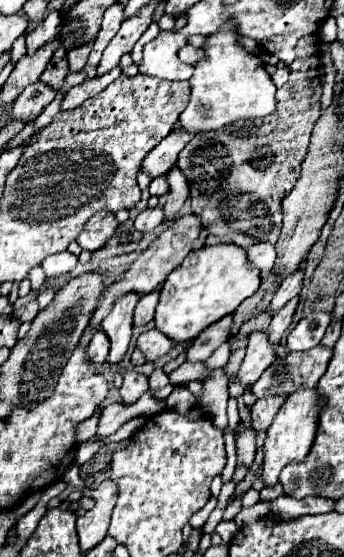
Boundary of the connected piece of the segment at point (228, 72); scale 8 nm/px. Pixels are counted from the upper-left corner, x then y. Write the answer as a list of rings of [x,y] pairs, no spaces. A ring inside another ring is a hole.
[[[234,23],[222,27],[222,31],[208,37],[204,51],[206,59],[194,65],[194,75],[190,77],[192,97],[188,107],[180,115],[180,125],[188,133],[220,131],[234,125],[236,121],[262,119],[276,109],[276,85],[266,73],[262,61],[256,55],[250,55],[240,45],[236,45],[238,35]]]

